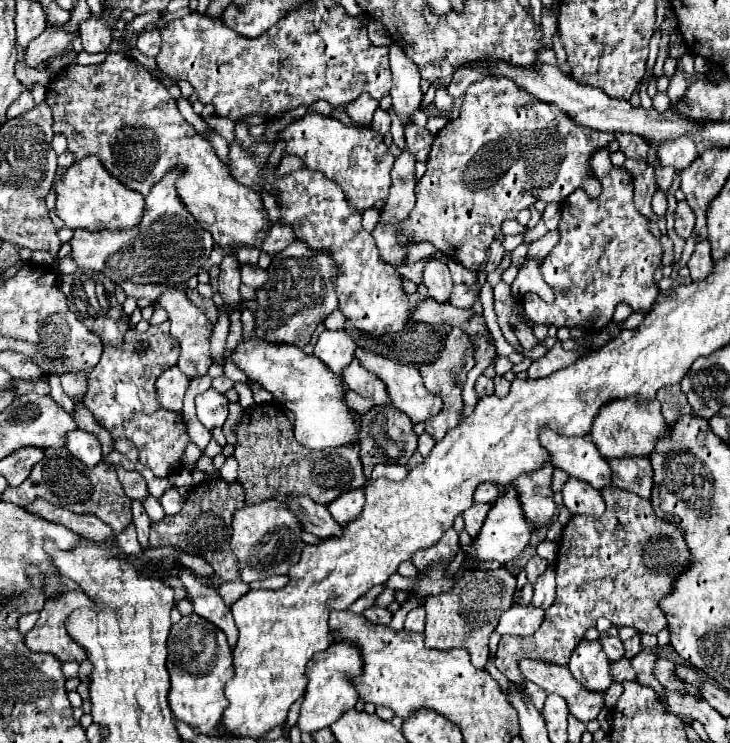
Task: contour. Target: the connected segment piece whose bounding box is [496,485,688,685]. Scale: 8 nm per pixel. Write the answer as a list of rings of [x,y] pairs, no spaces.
[[[604,485],[600,493],[606,503],[602,517],[574,515],[564,527],[556,557],[558,591],[552,607],[546,609],[542,627],[528,637],[502,635],[498,643],[496,667],[516,685],[524,683],[518,667],[522,659],[566,665],[584,633],[596,627],[598,617],[606,617],[616,627],[634,627],[650,635],[666,627],[658,603],[672,589],[676,575],[688,567],[684,535],[676,525],[658,519],[648,499],[616,485]]]

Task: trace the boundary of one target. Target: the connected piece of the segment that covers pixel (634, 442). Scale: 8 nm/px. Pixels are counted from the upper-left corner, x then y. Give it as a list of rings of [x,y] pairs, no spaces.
[[[638,397],[634,399],[614,399],[606,403],[604,411],[598,411],[598,417],[592,423],[590,439],[600,451],[602,457],[648,457],[652,453],[654,443],[658,437],[666,435],[668,425],[664,423],[664,417],[660,415],[660,403],[656,401],[642,401]]]

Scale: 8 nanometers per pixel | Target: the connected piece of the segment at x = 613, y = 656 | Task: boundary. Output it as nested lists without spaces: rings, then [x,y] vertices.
[[[604,637],[604,639],[600,639],[600,643],[602,643],[604,653],[608,655],[610,661],[618,661],[624,657],[624,645],[618,637]]]

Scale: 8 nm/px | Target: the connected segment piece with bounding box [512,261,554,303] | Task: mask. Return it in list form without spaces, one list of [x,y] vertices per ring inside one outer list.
[[[528,261],[520,269],[516,281],[512,283],[512,295],[514,295],[514,299],[518,299],[518,297],[522,297],[524,293],[530,293],[530,291],[536,293],[536,295],[540,295],[546,303],[554,301],[554,291],[540,277],[538,261]]]

